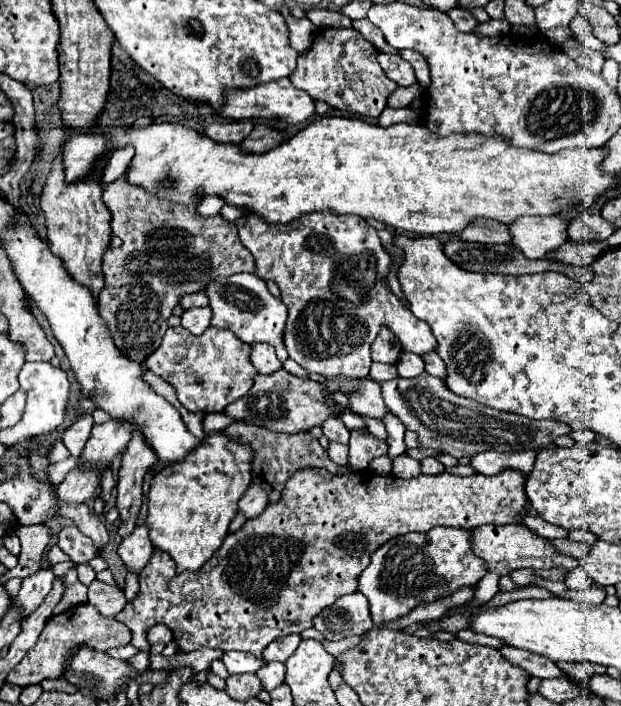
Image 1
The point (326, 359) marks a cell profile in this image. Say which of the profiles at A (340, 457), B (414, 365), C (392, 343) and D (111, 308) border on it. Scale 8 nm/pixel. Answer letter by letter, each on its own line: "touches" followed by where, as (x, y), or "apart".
A: apart
B: touches (412, 352)
C: touches (377, 335)
D: touches (245, 246)

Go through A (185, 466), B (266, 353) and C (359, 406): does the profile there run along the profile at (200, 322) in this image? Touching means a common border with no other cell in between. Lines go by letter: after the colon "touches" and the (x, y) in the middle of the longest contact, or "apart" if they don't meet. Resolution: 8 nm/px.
A: apart
B: apart
C: apart

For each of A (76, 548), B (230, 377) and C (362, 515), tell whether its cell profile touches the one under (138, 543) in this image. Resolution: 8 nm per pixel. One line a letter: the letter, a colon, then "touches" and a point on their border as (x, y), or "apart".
A: apart
B: apart
C: touches (147, 563)

